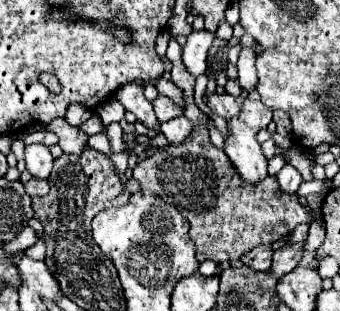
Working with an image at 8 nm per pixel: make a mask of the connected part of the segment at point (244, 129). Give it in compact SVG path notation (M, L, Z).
M252 90L246 98L246 102L242 104L242 110L236 118L232 118L232 122L228 122L228 128L230 128L230 138L226 140L226 146L224 146L224 152L226 156L230 158L234 170L238 172L240 180L246 182L246 184L258 184L262 182L264 178L268 178L268 172L266 172L266 158L260 150L260 144L256 140L256 134L260 128L268 126L272 120L272 110L266 108L260 100L260 96L256 94L256 90Z

